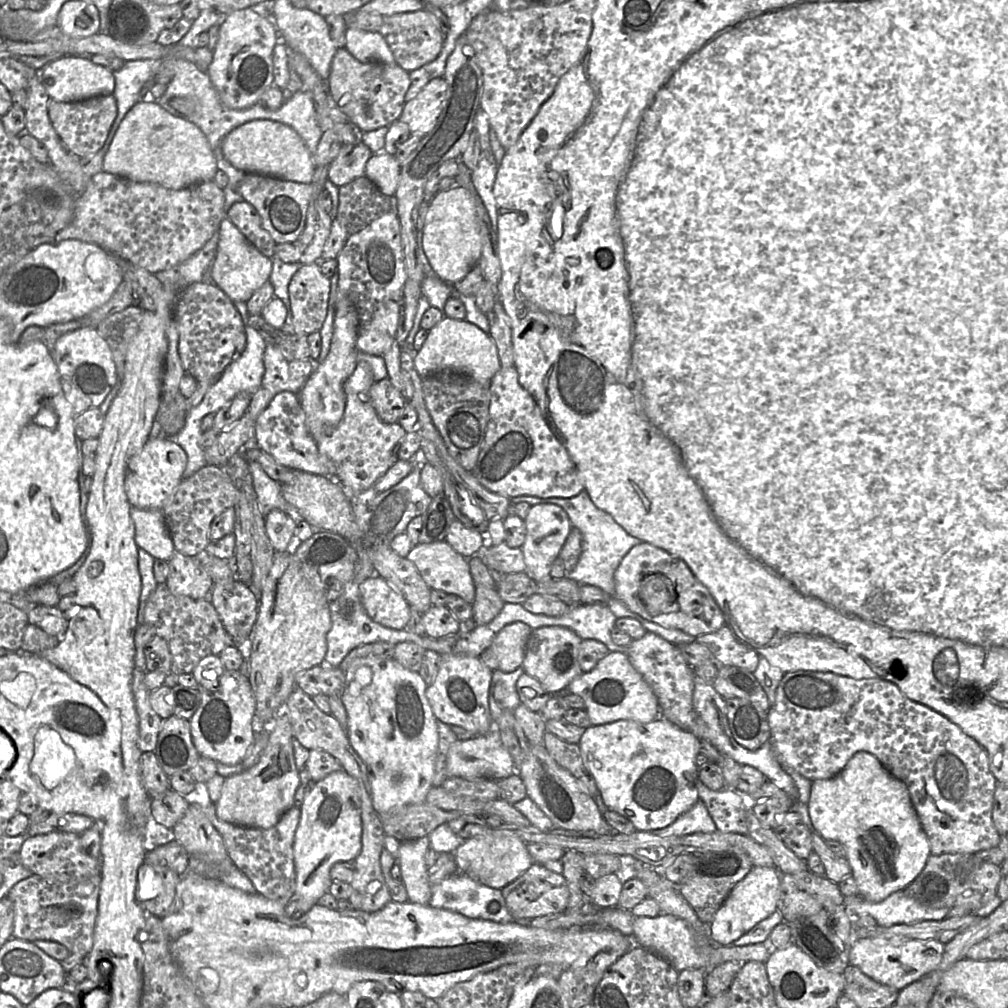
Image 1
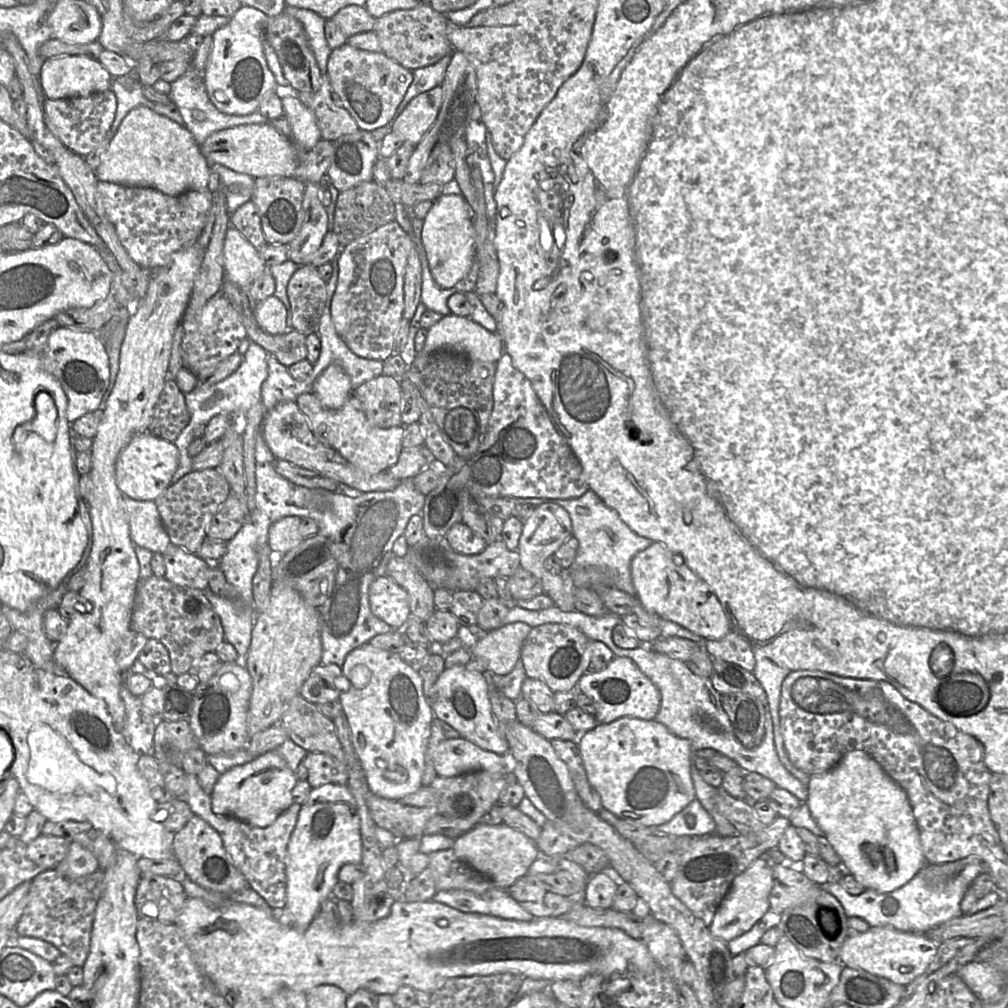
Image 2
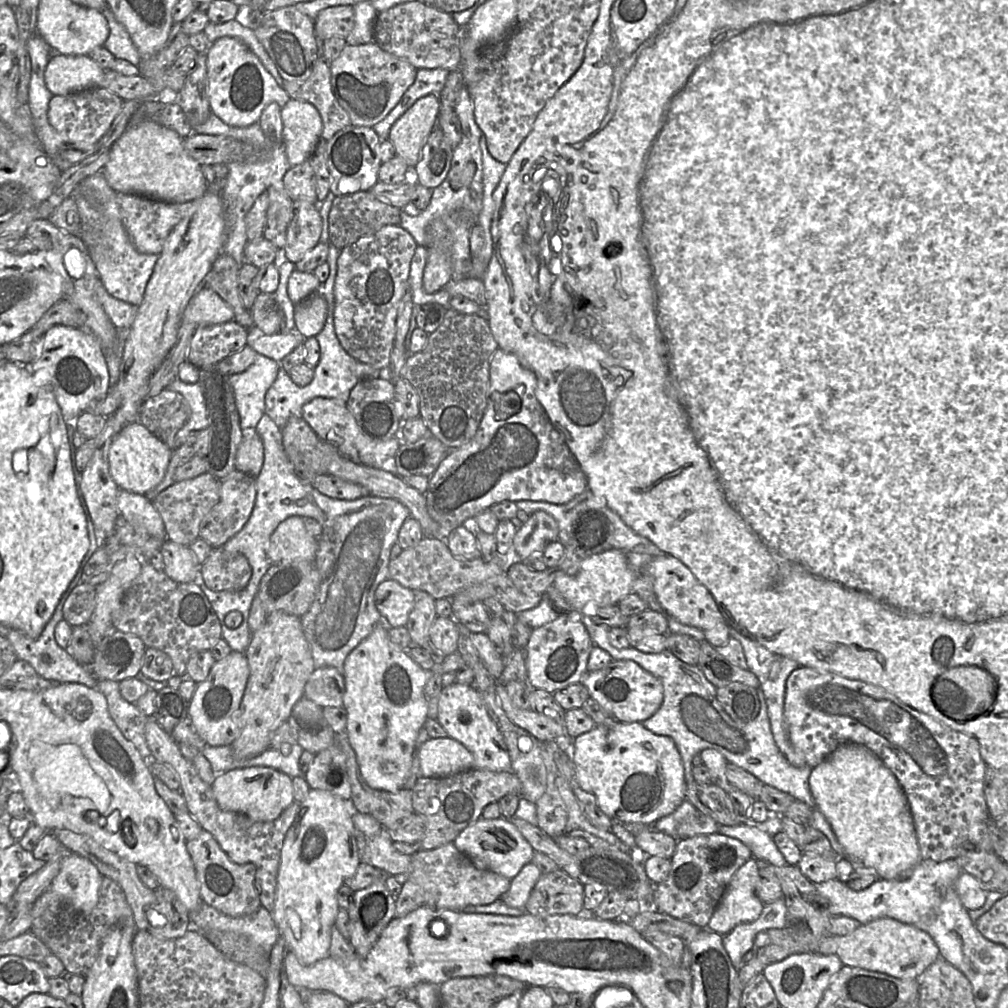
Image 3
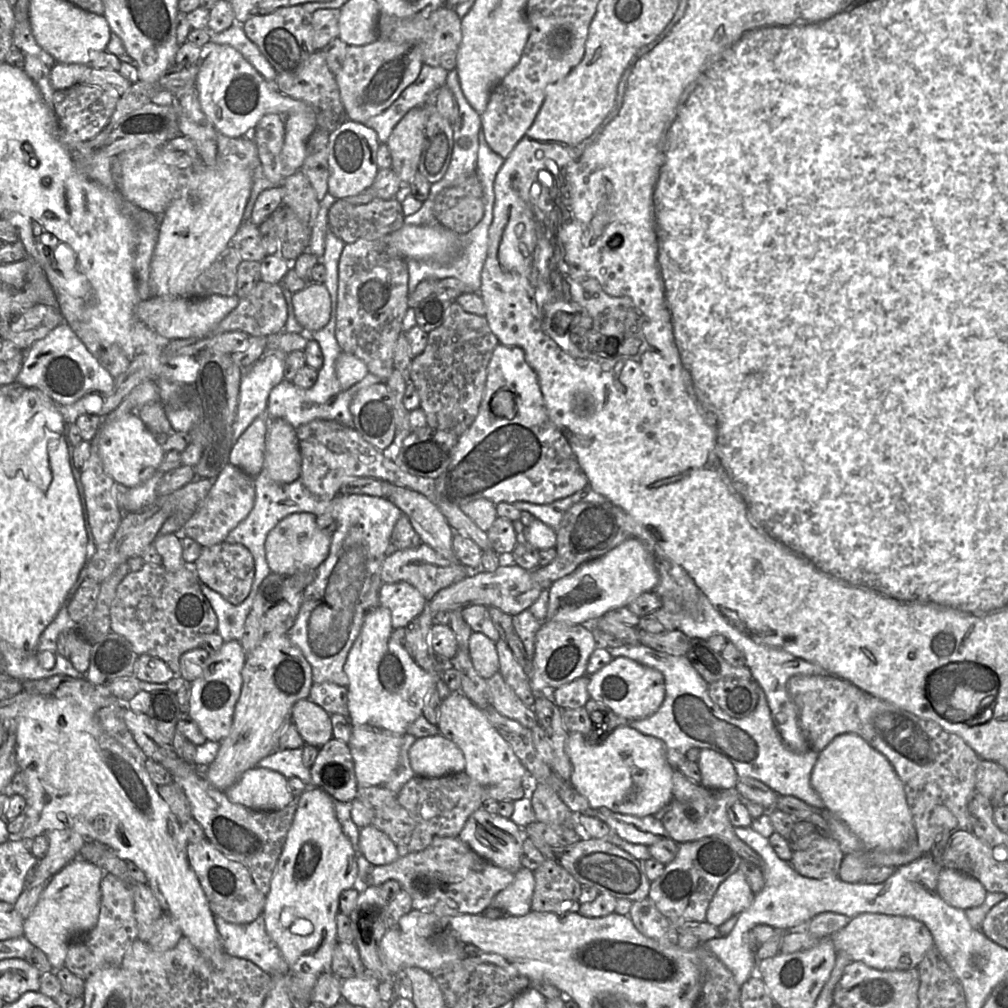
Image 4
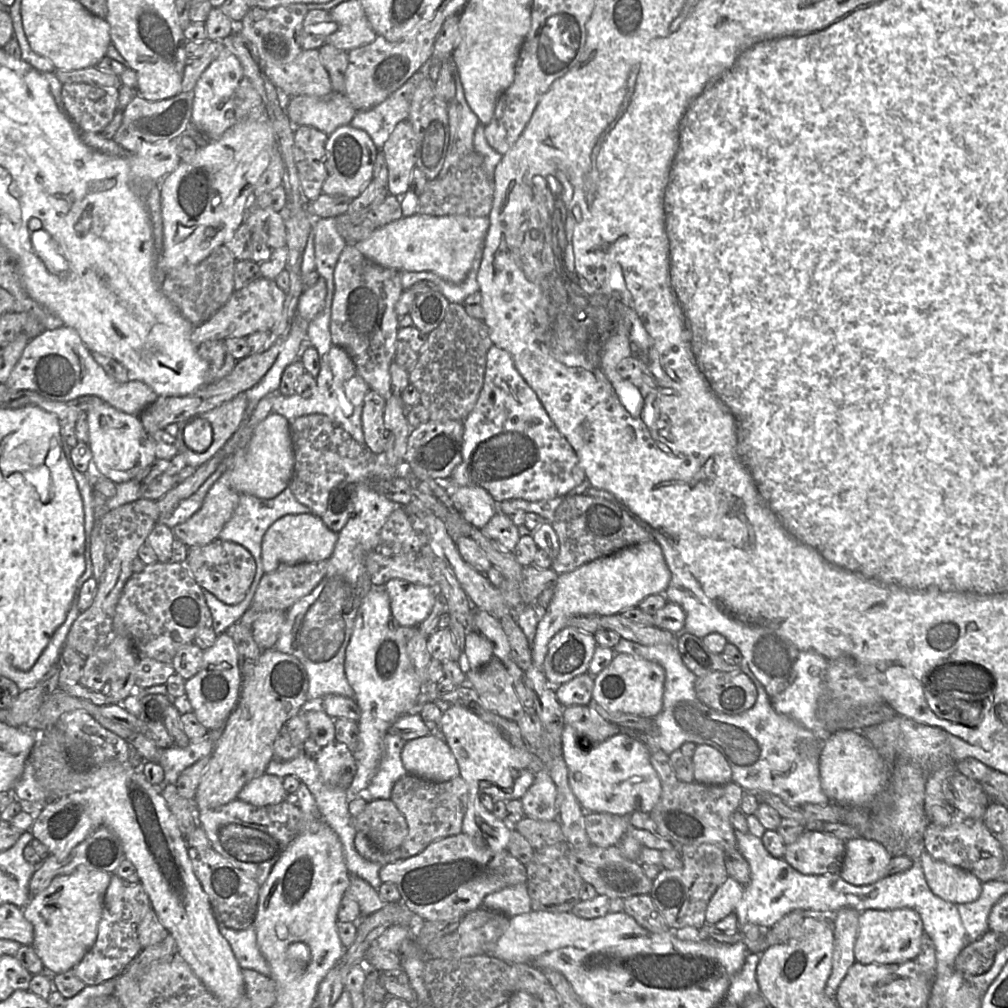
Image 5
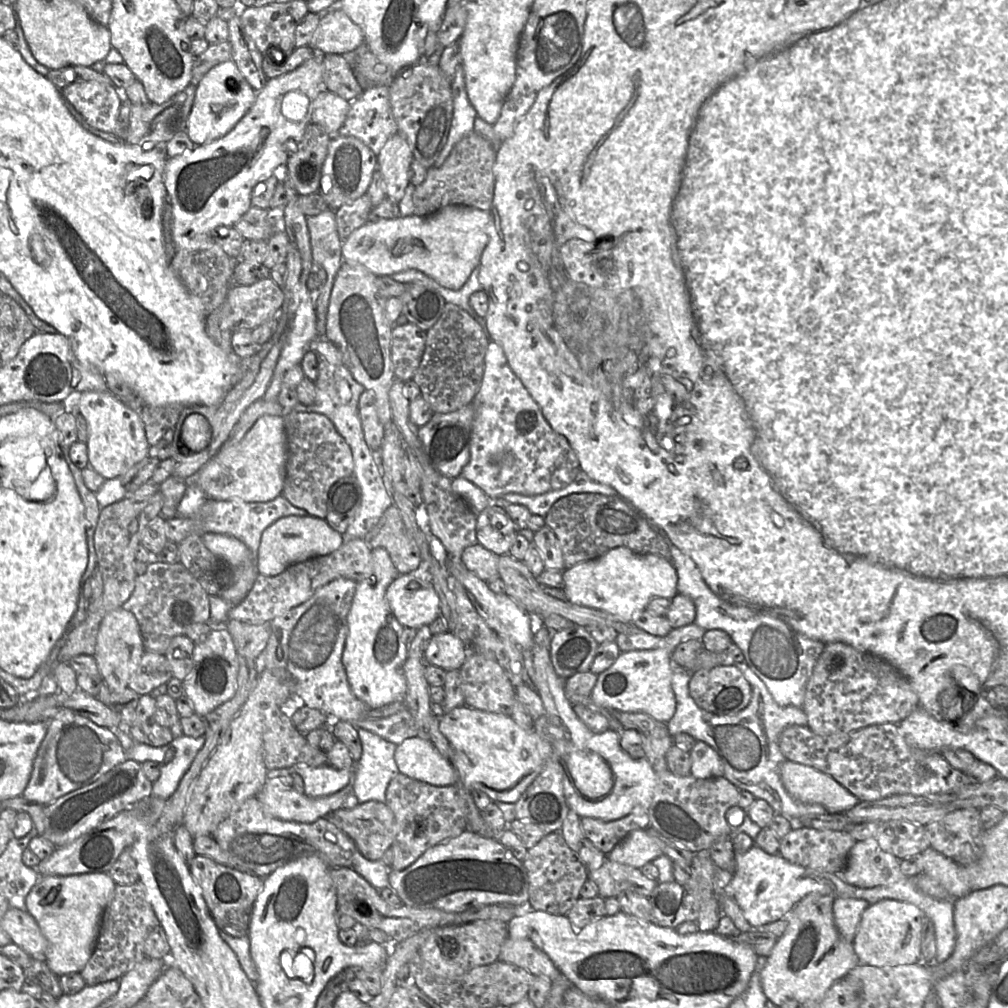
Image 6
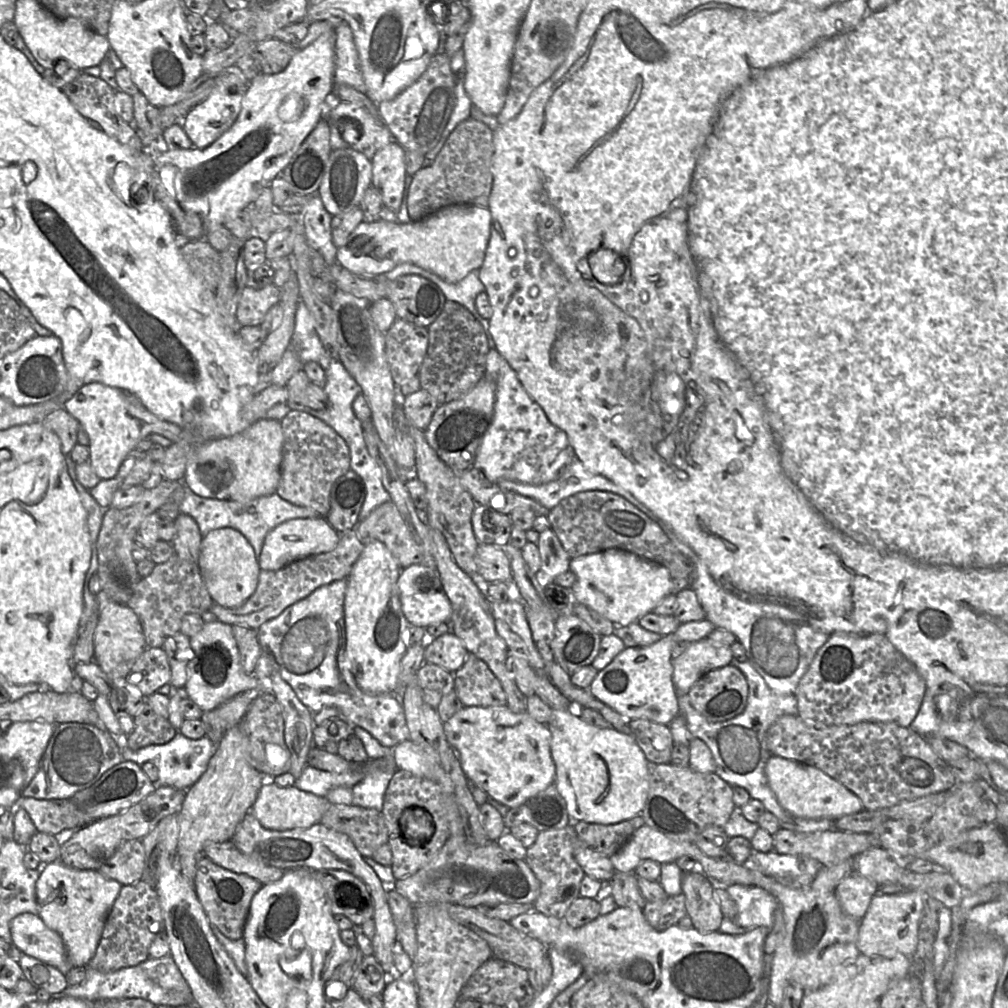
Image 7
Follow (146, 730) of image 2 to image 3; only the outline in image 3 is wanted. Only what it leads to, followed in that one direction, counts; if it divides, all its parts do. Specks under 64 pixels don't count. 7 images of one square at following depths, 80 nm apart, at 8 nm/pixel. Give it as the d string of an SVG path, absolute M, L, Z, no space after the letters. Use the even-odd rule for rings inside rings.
M100 680L95 688L105 696L109 715L122 735L134 745L142 758L150 759L144 729L147 720L152 717L144 715L135 703L130 703L122 698L118 682Z

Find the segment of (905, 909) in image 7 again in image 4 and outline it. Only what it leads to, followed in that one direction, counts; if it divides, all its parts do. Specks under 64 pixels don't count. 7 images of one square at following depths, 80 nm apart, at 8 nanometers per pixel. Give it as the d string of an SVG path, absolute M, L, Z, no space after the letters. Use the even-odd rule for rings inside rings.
M862 913L850 919L841 930L830 936L836 951L845 952L853 962L862 962L877 970L908 970L917 968L926 952L934 947L933 937L920 921L906 916L893 916L879 913Z

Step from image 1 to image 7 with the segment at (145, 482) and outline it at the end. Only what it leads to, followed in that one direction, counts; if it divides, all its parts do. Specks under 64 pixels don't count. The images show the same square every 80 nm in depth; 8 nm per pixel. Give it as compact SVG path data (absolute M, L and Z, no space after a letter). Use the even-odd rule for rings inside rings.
M91 382L80 387L63 405L88 433L89 462L100 479L114 478L125 458L134 453L137 445L152 434L163 435L173 443L183 438L185 426L160 419L135 401L136 398L129 393L99 382Z

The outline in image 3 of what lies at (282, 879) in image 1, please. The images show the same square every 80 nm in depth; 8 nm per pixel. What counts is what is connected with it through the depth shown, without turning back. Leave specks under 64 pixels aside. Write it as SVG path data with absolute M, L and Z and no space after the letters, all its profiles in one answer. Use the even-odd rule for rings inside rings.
M153 718L147 720L144 735L150 750L149 760L167 764L179 775L179 791L185 799L189 814L203 830L212 834L231 861L237 864L251 863L255 866L254 886L261 905L271 912L275 905L282 847L286 834L298 814L300 803L292 803L278 818L268 822L257 822L245 814L222 810L216 802L211 785L199 777L192 762L181 755L171 735L166 733Z

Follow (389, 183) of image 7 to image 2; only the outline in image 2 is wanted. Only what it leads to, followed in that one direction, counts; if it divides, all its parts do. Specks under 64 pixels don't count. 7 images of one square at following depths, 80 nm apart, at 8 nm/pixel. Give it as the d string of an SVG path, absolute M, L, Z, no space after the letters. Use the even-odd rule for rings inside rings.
M438 85L415 96L390 124L390 131L404 141L417 145L437 118L443 100L443 90Z

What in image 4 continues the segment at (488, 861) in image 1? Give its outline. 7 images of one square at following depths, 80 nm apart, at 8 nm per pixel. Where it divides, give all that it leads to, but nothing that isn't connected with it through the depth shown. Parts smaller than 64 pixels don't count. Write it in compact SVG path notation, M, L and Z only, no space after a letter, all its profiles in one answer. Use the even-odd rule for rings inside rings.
M482 806L468 818L458 837L467 843L479 856L509 870L513 874L516 874L522 868L523 841L528 836L521 827L509 818L498 814L490 814Z

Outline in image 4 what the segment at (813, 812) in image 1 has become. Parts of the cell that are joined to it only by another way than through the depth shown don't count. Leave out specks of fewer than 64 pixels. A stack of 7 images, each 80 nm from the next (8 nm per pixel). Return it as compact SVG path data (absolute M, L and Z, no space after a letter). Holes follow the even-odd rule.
M843 733L836 736L819 753L810 781L823 800L825 808L846 824L850 831L863 842L867 851L898 849L916 839L913 818L901 780L886 757L858 734Z

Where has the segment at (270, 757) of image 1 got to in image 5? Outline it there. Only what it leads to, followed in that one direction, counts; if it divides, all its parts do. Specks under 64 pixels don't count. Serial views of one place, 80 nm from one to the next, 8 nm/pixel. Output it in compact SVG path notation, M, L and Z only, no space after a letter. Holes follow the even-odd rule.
M264 773L249 781L238 793L237 799L255 806L279 804L289 796L282 779Z

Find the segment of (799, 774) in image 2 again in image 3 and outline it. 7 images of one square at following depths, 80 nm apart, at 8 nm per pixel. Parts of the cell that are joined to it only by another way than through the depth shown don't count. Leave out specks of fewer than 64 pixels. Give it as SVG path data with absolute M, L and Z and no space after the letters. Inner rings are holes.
M731 626L729 634L730 637L737 639L741 643L746 657L748 669L755 674L761 684L761 688L768 706L768 716L770 719L771 731L778 748L793 766L802 767L806 765L803 755L796 752L789 740L788 725L784 716L784 701L787 678L794 670L801 666L793 659L771 652L757 641L752 640L747 635L737 631Z

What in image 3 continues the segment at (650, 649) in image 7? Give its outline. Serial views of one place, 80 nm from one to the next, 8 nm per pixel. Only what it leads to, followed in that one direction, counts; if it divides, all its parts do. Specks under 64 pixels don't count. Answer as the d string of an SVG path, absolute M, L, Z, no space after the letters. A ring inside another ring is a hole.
M630 659L612 660L600 670L586 672L581 682L588 689L590 697L610 717L621 722L642 723L658 711L663 701L661 680Z

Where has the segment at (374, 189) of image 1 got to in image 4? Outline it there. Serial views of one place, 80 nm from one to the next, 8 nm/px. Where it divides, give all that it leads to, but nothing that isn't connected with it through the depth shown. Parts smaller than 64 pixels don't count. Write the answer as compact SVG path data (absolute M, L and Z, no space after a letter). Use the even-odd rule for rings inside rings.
M343 198L336 199L329 208L328 230L333 232L345 244L358 239L376 240L399 229L404 224L404 214L399 200L377 199L361 205L353 205Z

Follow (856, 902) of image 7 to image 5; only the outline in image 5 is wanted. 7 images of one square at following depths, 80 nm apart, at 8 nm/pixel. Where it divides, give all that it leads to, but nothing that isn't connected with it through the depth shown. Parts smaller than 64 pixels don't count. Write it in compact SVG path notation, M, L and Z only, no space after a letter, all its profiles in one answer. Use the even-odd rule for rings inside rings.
M842 908L833 916L834 954L832 972L825 993L834 997L849 968L856 962L854 945L858 934L860 912L853 908Z

